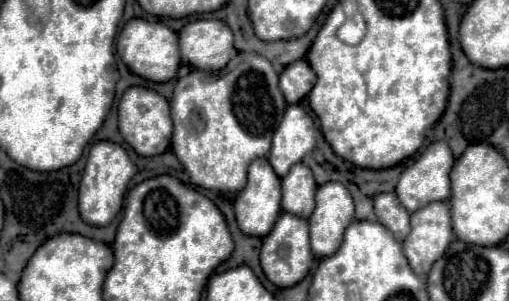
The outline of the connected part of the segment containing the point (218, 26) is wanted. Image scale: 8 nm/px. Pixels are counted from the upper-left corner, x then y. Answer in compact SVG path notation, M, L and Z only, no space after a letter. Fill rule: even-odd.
M196 19L180 31L182 63L202 71L220 71L236 55L232 31L218 19Z

